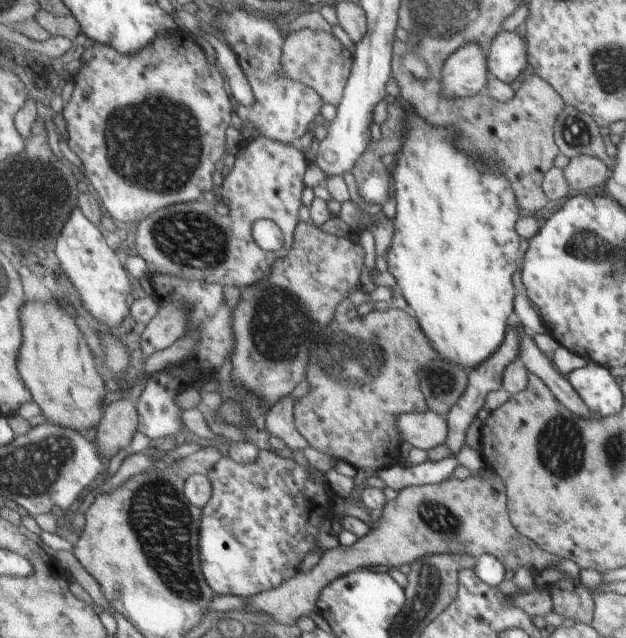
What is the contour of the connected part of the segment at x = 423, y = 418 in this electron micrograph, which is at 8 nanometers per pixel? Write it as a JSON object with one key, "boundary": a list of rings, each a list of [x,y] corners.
{"boundary":[[[433,411],[402,413],[396,417],[402,441],[428,451],[443,445],[447,438],[446,419]]]}

